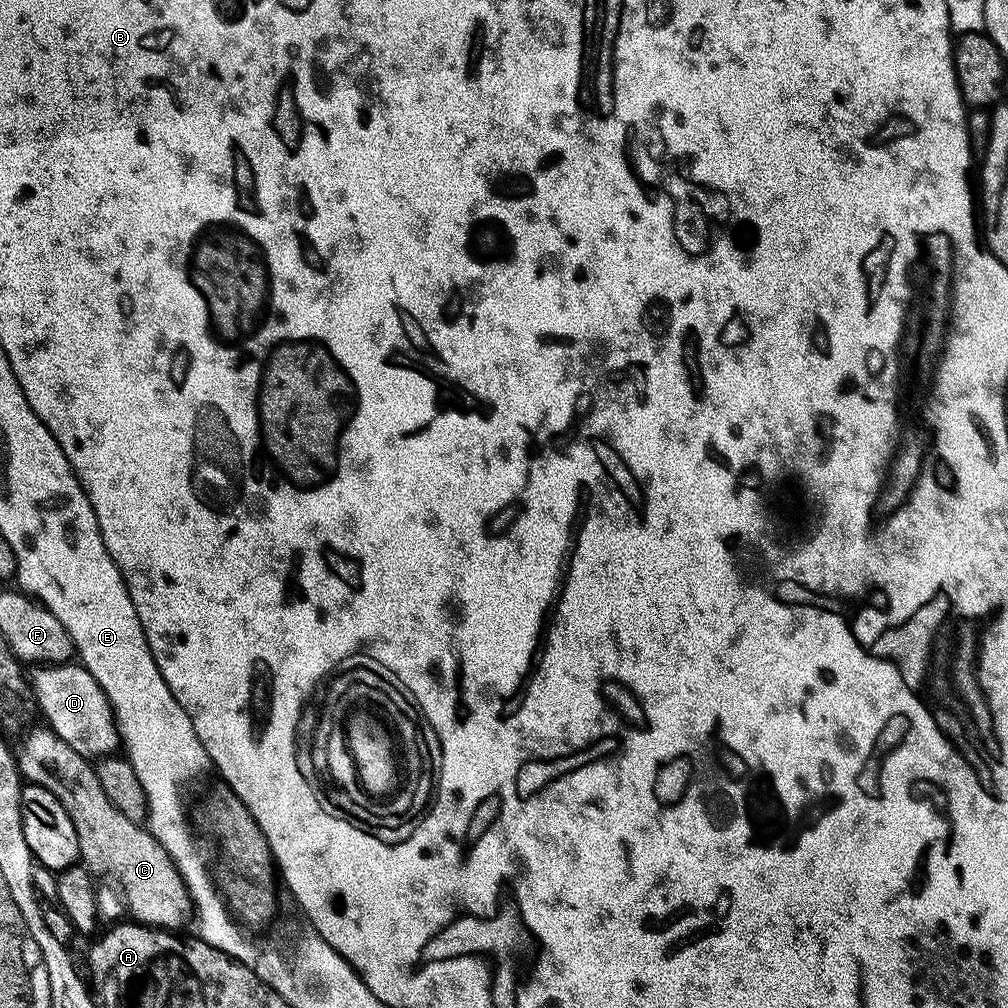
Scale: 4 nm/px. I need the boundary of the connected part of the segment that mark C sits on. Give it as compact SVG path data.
M31 728L23 733L25 736L20 744L20 752L18 748L15 753L16 766L27 783L50 790L50 794L54 794L54 798L62 802L66 814L70 814L70 822L74 822L74 830L78 834L78 850L83 867L97 877L113 876L117 880L112 879L122 889L124 903L130 916L132 912L133 921L147 924L149 928L180 930L184 924L184 911L192 908L192 899L188 897L188 888L184 885L180 871L176 869L164 847L154 839L143 823L132 821L114 806L106 796L89 757L78 754L78 750L70 750L70 746L66 746L66 742L62 742L62 738L58 738L58 734L54 734L51 728Z

